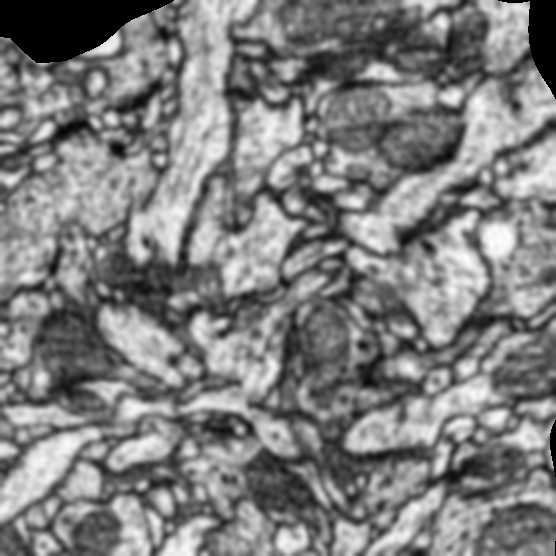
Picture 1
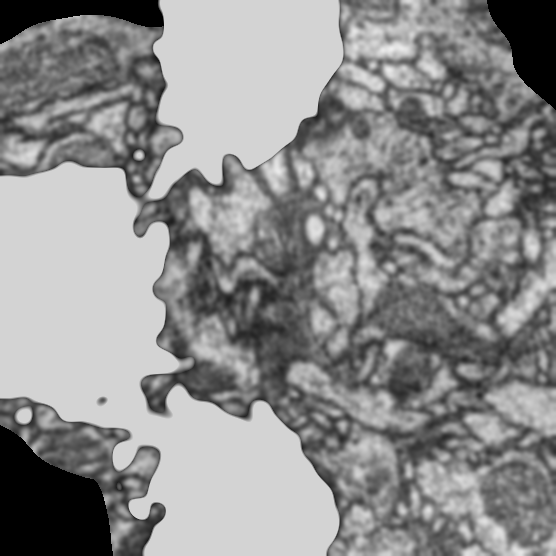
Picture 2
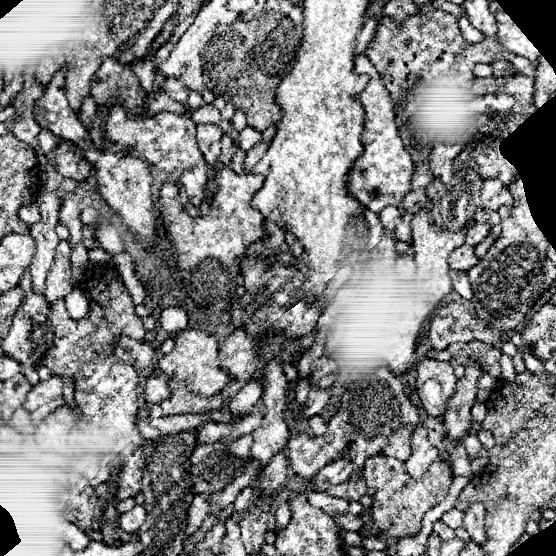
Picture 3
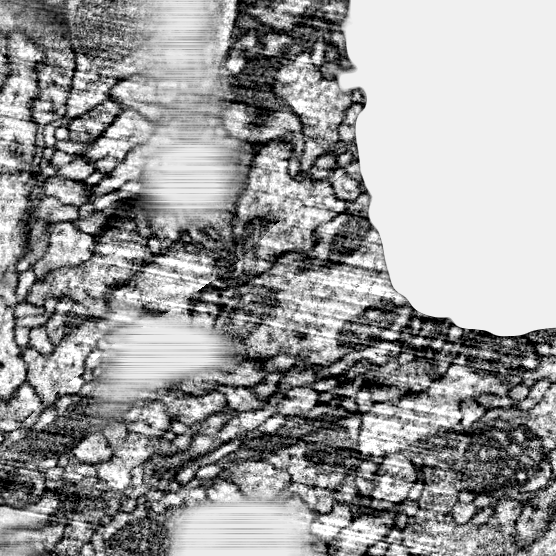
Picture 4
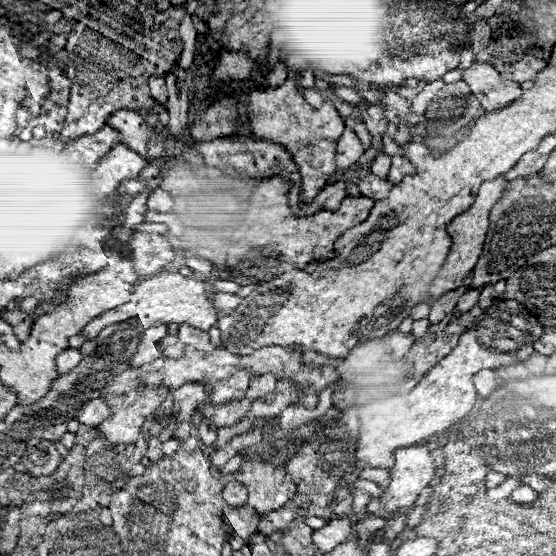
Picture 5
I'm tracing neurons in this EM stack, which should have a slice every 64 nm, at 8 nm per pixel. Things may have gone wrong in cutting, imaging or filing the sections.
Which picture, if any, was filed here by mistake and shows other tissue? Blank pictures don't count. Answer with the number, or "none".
none

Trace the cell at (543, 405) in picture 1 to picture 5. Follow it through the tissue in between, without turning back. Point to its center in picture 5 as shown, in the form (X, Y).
(553, 339)

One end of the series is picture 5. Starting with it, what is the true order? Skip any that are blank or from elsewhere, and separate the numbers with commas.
5, 4, 3, 2, 1

